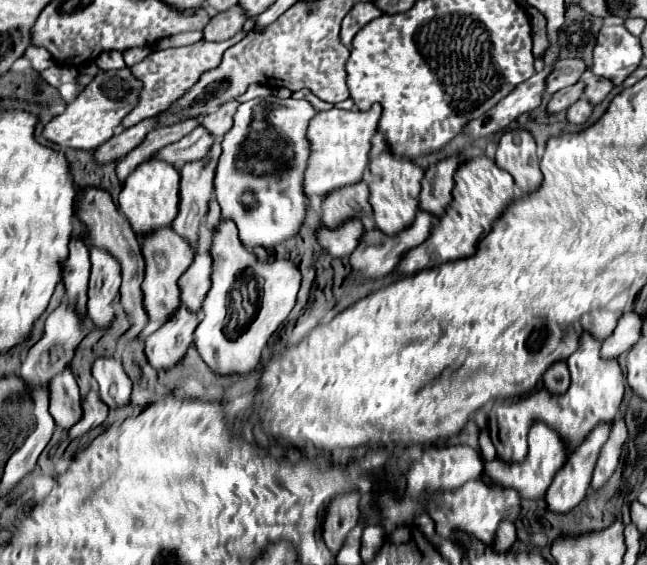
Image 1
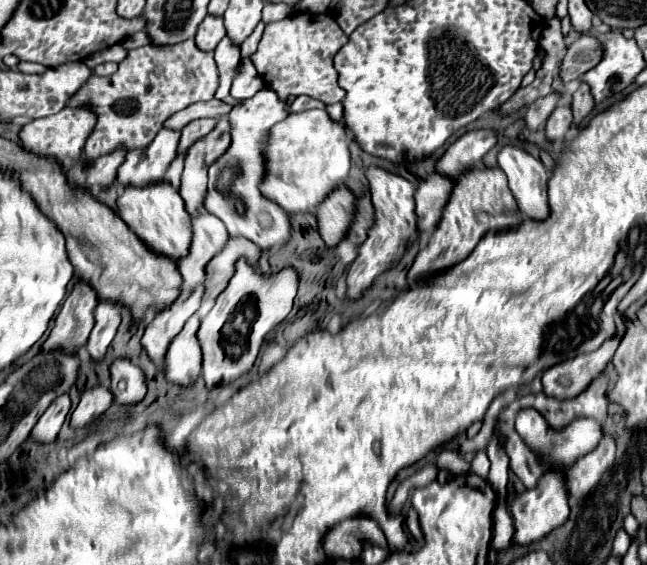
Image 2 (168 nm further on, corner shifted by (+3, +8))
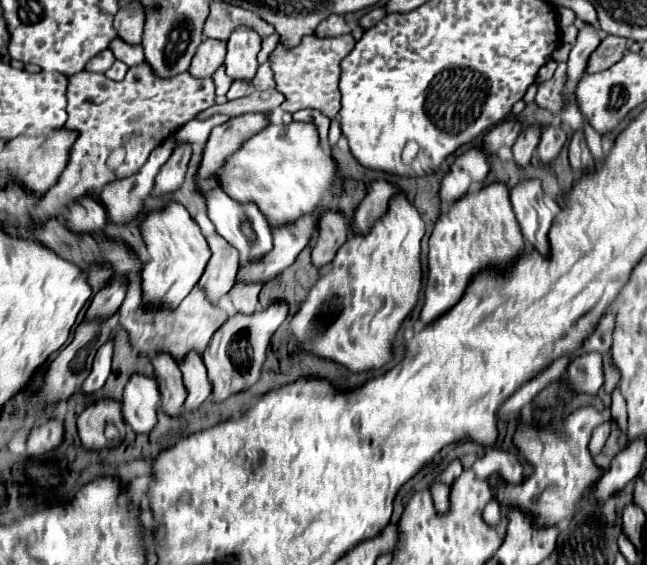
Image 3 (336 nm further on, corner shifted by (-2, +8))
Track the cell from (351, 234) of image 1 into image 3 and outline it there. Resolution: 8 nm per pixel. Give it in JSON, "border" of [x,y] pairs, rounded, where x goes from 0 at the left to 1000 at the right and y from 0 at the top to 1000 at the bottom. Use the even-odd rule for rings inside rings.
{"border":[[[586,317],[586,320],[577,320],[570,327],[570,342],[567,349],[558,356],[558,363],[552,366],[549,373],[549,384],[546,384],[546,409],[549,412],[567,412],[577,395],[598,373],[601,366],[601,356],[607,345],[614,345],[620,335],[614,327],[604,327],[598,324],[595,317]]]}

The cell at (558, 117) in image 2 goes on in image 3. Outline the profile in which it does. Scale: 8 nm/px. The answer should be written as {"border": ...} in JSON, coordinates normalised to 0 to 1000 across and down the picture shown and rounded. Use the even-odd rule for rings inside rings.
{"border":[[[855,221],[842,225],[839,235],[836,235],[836,250],[830,257],[833,285],[839,292],[852,288],[864,274],[864,267],[867,267],[867,260],[870,260],[873,250],[876,250],[876,239],[873,239],[873,232],[867,225],[855,225]]]}

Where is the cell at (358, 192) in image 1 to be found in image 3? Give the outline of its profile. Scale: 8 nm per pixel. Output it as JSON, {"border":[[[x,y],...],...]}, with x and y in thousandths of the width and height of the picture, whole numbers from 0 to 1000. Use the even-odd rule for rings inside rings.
{"border":[[[502,373],[493,391],[490,430],[481,441],[481,465],[487,473],[502,473],[515,462],[521,441],[536,423],[536,388],[521,373]]]}

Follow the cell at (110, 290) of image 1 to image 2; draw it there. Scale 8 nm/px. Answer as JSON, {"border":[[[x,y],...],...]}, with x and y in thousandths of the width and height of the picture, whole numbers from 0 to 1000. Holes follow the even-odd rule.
{"border":[[[151,526],[151,540],[145,543],[145,568],[148,575],[133,607],[133,621],[142,635],[158,635],[185,575],[182,533],[161,533],[158,526]]]}

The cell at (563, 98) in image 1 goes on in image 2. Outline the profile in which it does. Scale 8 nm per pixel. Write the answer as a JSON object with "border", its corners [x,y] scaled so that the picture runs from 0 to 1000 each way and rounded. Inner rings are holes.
{"border":[[[853,161],[853,165],[847,165],[844,172],[828,175],[825,186],[819,186],[816,196],[813,196],[813,204],[810,204],[813,221],[816,221],[819,228],[832,228],[832,225],[838,225],[838,221],[844,218],[844,211],[850,207],[850,196],[856,196],[856,189],[862,186],[866,172],[869,172],[869,165]]]}

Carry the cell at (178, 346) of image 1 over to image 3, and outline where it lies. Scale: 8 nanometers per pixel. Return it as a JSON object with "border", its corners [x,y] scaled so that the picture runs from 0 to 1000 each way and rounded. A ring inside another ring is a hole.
{"border":[[[292,625],[280,646],[280,660],[283,660],[283,678],[289,685],[286,724],[301,727],[326,699],[326,674],[320,667],[320,653],[304,625]]]}

